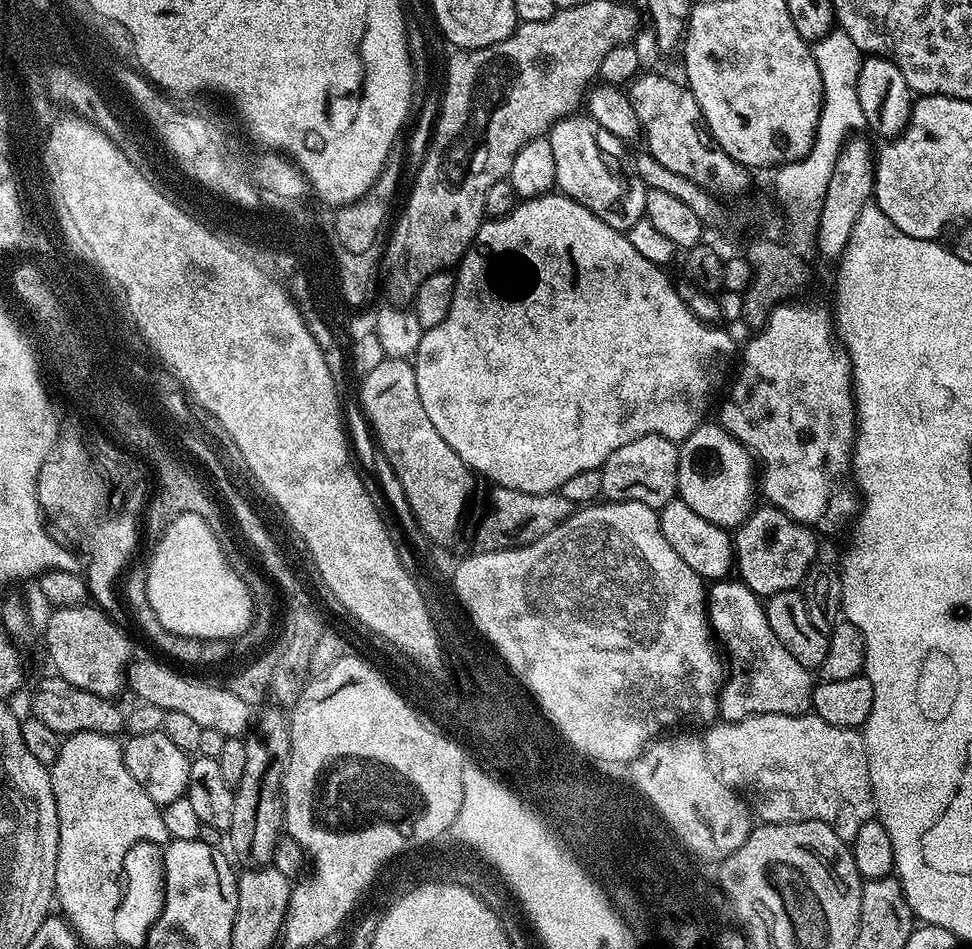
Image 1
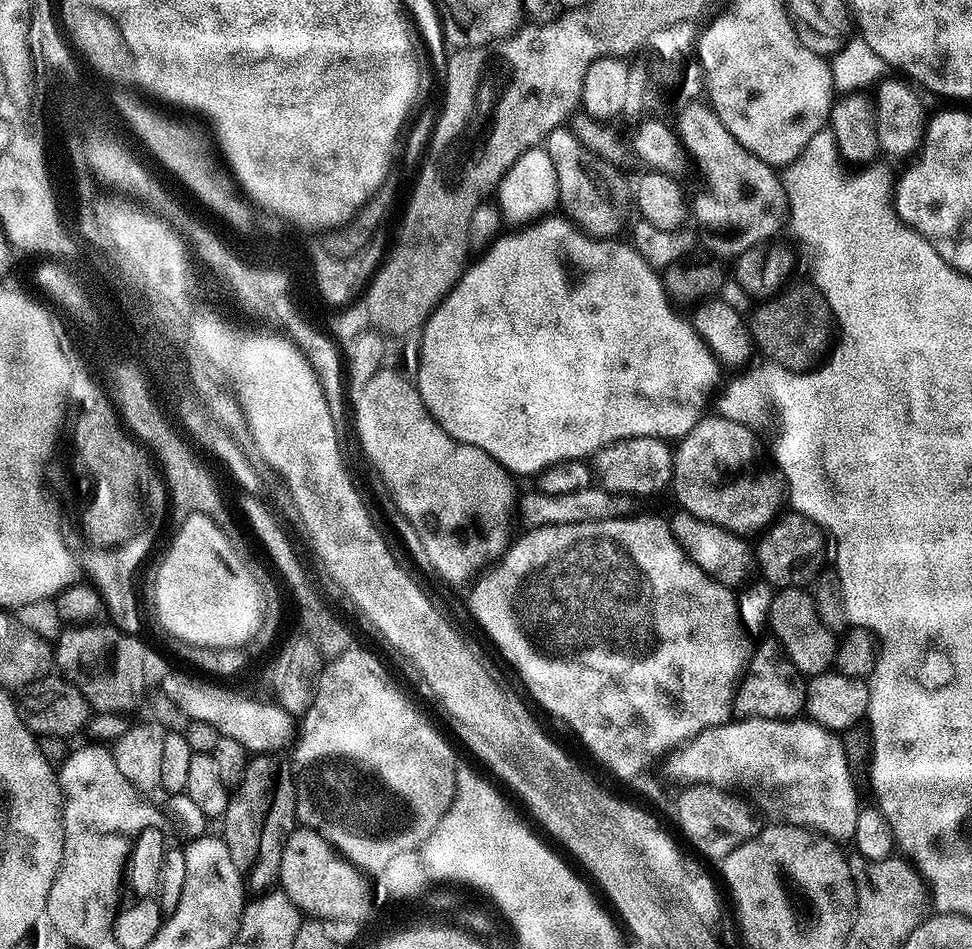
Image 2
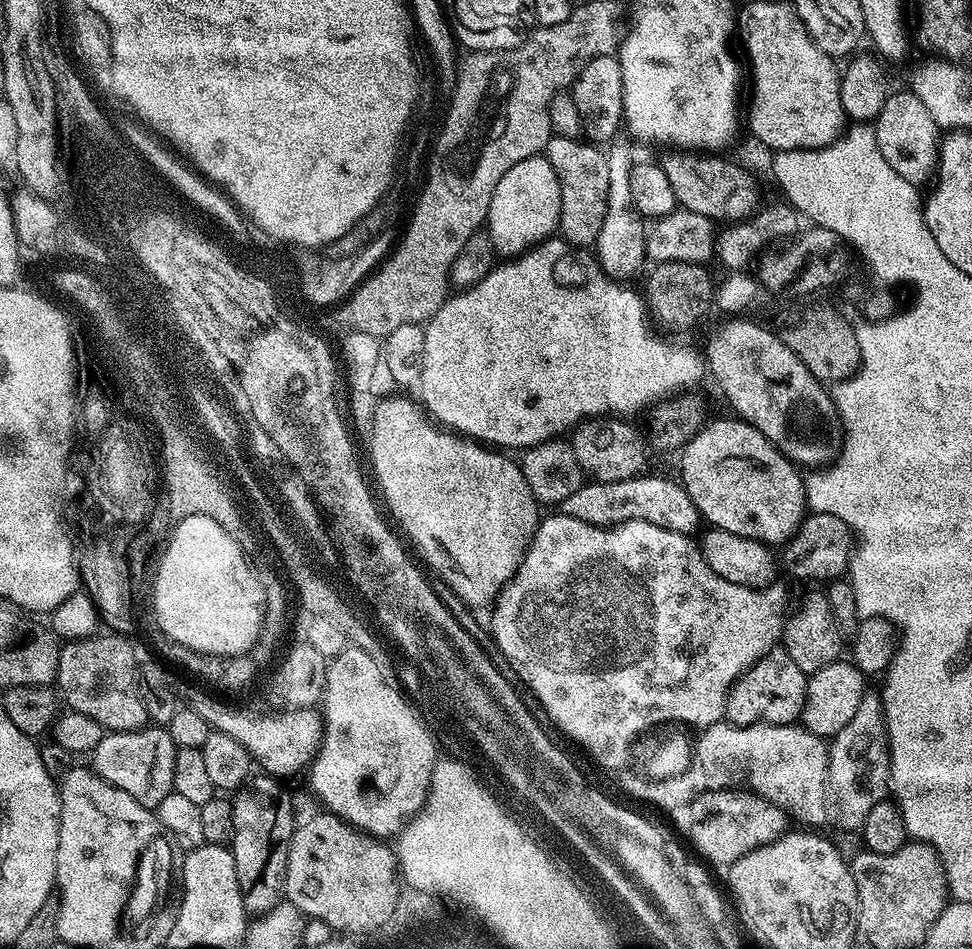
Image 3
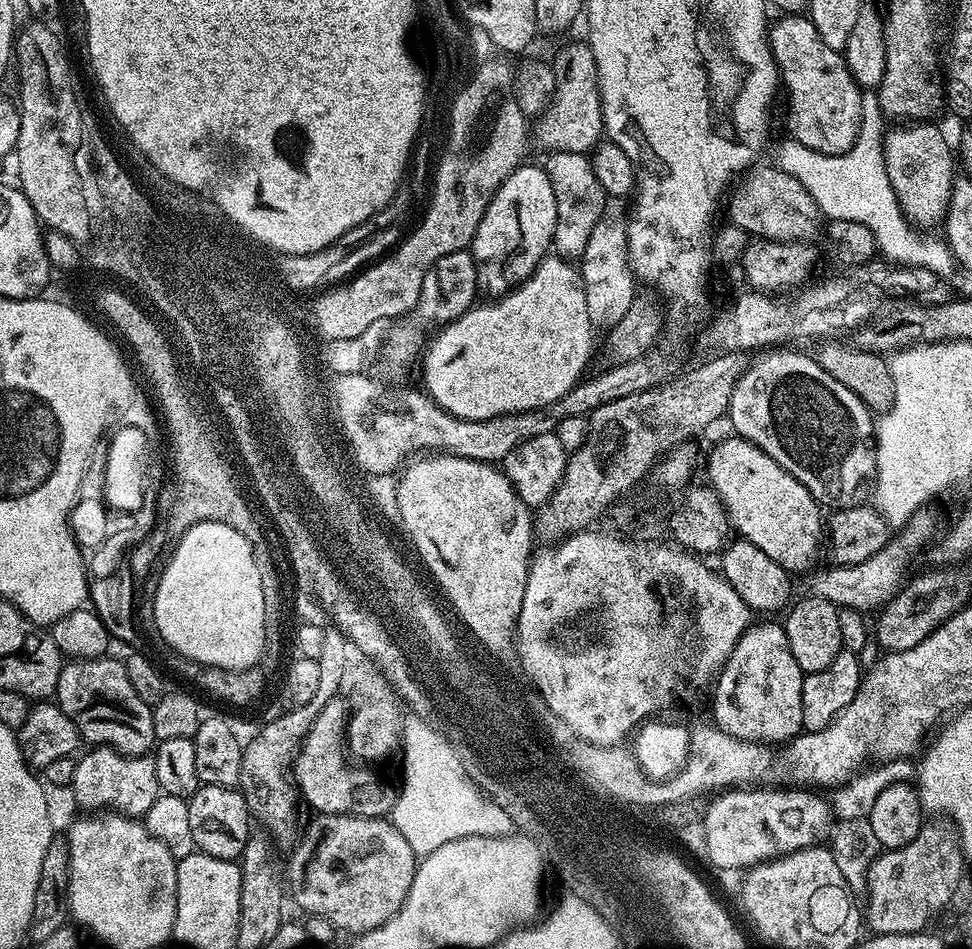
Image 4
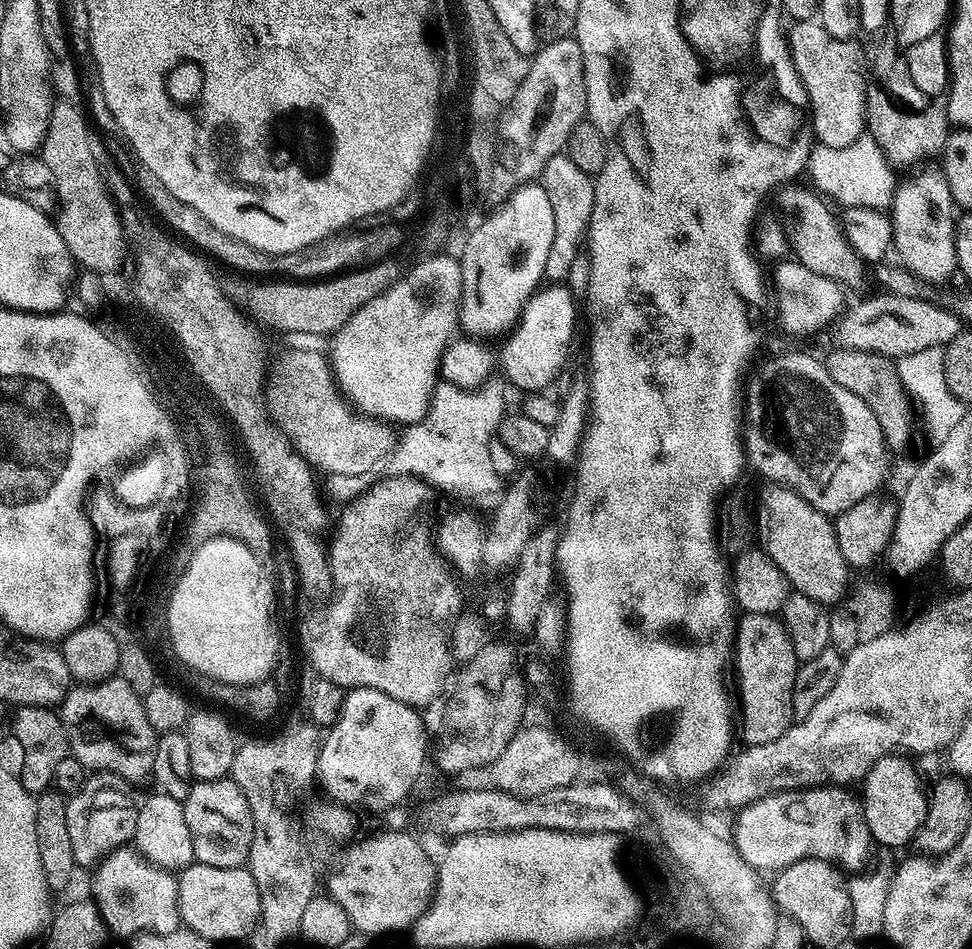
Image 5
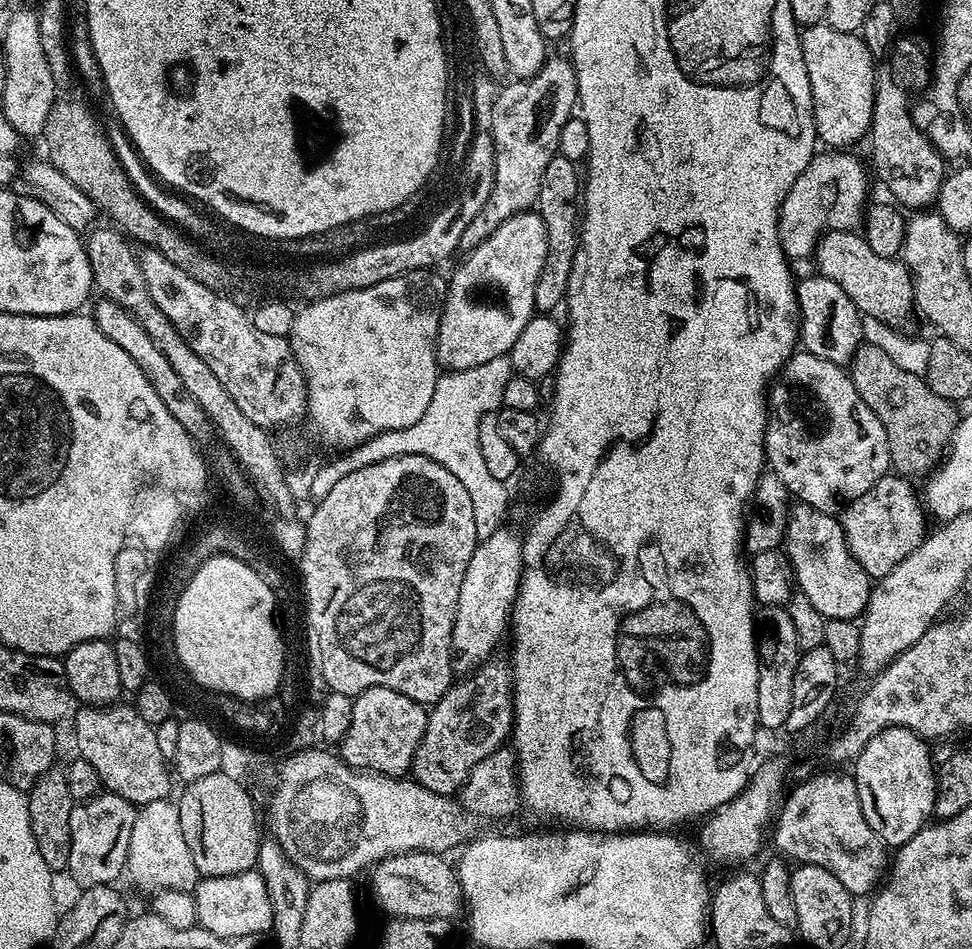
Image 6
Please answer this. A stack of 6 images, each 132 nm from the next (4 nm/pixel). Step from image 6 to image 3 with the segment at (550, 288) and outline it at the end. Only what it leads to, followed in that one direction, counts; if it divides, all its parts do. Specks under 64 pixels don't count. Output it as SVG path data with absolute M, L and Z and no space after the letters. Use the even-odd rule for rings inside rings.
M552 135L543 155L548 157L560 187L559 235L569 244L577 246L595 245L603 219L607 212L607 194L610 191L609 157L600 153L595 143Z

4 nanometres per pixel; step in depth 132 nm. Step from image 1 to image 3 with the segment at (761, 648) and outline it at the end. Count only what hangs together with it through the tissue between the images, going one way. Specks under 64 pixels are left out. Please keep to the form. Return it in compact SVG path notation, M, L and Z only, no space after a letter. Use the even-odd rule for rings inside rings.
M777 646L767 652L752 668L747 668L743 676L732 687L728 696L724 715L727 723L739 724L796 724L804 715L808 676L798 670L794 658Z

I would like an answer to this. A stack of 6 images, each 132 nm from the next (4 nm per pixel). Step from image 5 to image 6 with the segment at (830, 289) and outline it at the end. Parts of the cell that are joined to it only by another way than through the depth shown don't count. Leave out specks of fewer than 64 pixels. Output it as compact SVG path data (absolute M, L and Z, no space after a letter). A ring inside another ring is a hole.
M813 274L810 278L800 280L796 286L796 301L800 307L800 338L803 351L814 354L826 362L844 366L851 361L852 355L863 341L862 314L850 302L846 290L830 278Z

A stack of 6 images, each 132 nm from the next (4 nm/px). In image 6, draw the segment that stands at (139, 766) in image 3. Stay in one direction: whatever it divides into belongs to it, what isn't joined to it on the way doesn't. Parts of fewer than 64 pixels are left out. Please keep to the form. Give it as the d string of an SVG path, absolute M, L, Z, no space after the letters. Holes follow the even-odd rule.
M104 790L90 800L77 803L70 814L70 856L66 871L80 884L81 889L93 888L99 884L111 885L112 880L121 879L124 863L130 850L130 834L134 830L134 818L138 811L137 805L126 802L126 798L115 796Z

